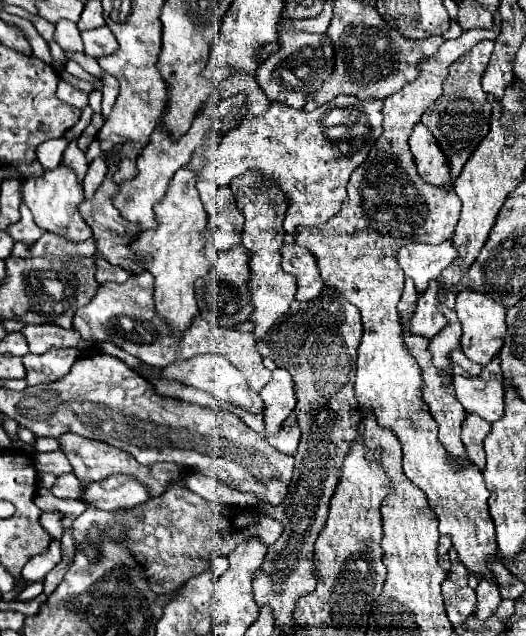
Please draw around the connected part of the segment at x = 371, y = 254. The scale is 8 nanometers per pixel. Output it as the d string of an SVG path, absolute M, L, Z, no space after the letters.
M493 16L493 30L465 30L459 38L447 40L439 46L437 54L433 58L425 58L419 62L419 76L409 82L409 86L401 88L397 94L385 98L383 106L383 134L379 140L375 140L373 148L369 150L369 156L365 162L351 174L351 180L347 184L347 200L341 206L341 212L337 212L333 218L329 218L325 224L319 226L297 226L295 242L303 248L307 248L313 258L317 258L317 268L321 272L321 278L339 290L349 302L353 302L363 320L363 338L359 344L359 358L357 358L357 378L355 378L355 394L357 402L361 406L361 414L377 414L377 420L383 428L389 428L395 432L403 446L403 470L405 476L417 484L429 500L429 506L435 510L435 516L439 520L439 532L447 534L453 540L453 546L459 554L459 560L477 576L493 580L491 570L487 568L487 558L497 552L495 544L495 526L487 508L489 490L485 488L483 474L477 466L461 466L459 460L449 458L445 454L445 448L437 440L437 422L429 414L429 406L423 400L423 378L421 368L417 368L415 358L407 352L405 340L403 340L403 324L397 314L397 302L403 292L403 270L397 264L397 250L401 246L413 244L413 242L427 242L427 244L441 244L453 236L461 200L453 190L445 190L433 184L427 184L415 168L413 154L409 150L409 134L413 126L421 120L423 112L441 96L441 84L447 76L447 68L461 58L465 52L469 52L477 42L481 40L495 40L499 34L501 16Z

